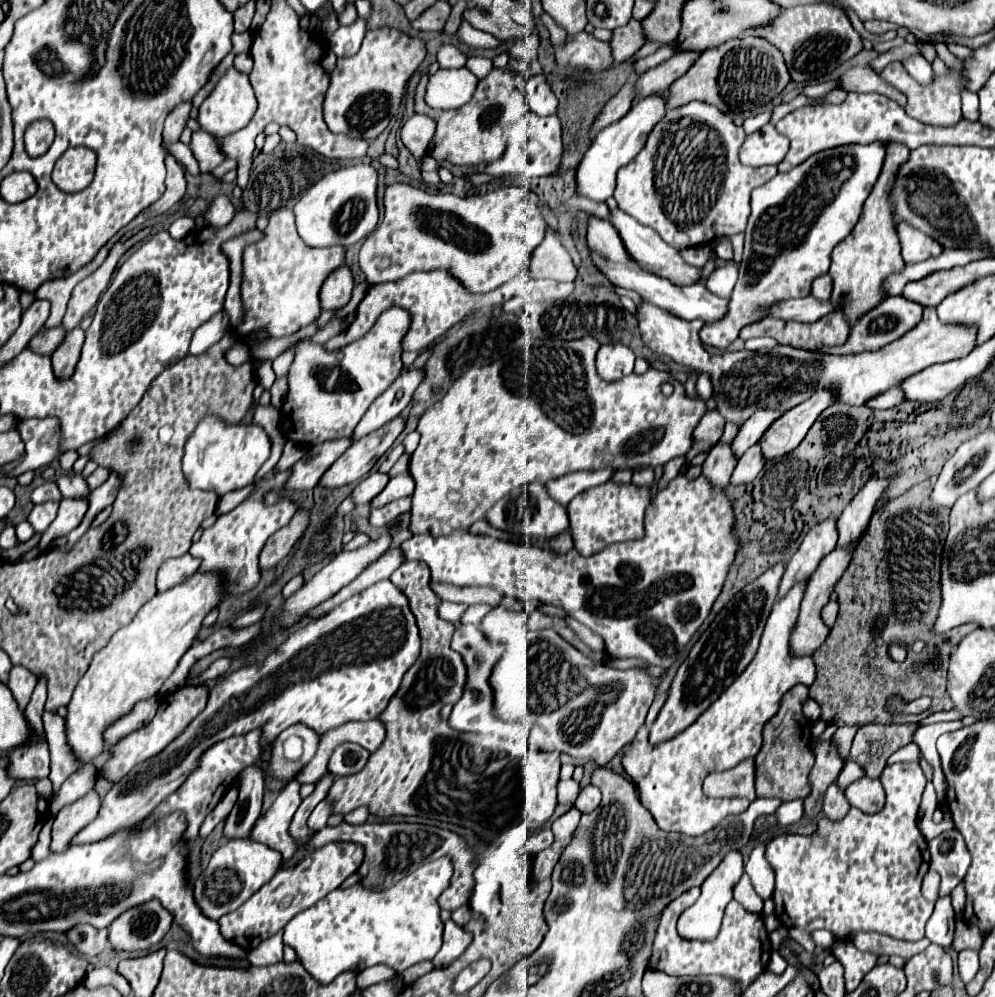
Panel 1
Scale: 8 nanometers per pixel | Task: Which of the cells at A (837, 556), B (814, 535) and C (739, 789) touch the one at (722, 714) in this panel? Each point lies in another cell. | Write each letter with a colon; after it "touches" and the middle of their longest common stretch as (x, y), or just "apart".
A: touches (795, 625)
B: touches (792, 586)
C: touches (722, 771)

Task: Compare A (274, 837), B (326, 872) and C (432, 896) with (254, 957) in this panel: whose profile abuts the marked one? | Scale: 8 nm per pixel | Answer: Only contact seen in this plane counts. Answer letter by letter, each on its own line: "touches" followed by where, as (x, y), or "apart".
A: apart
B: touches (264, 940)
C: touches (281, 938)

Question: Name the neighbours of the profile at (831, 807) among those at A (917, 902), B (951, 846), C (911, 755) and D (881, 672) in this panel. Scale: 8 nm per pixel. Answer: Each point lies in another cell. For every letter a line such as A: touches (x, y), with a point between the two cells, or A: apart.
A: touches (836, 819)
B: apart
C: apart
D: apart

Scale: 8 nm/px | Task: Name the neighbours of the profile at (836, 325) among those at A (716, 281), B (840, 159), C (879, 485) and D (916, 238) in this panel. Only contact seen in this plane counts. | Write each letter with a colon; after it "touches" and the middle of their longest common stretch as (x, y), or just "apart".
A: apart
B: touches (751, 324)
C: apart
D: apart

